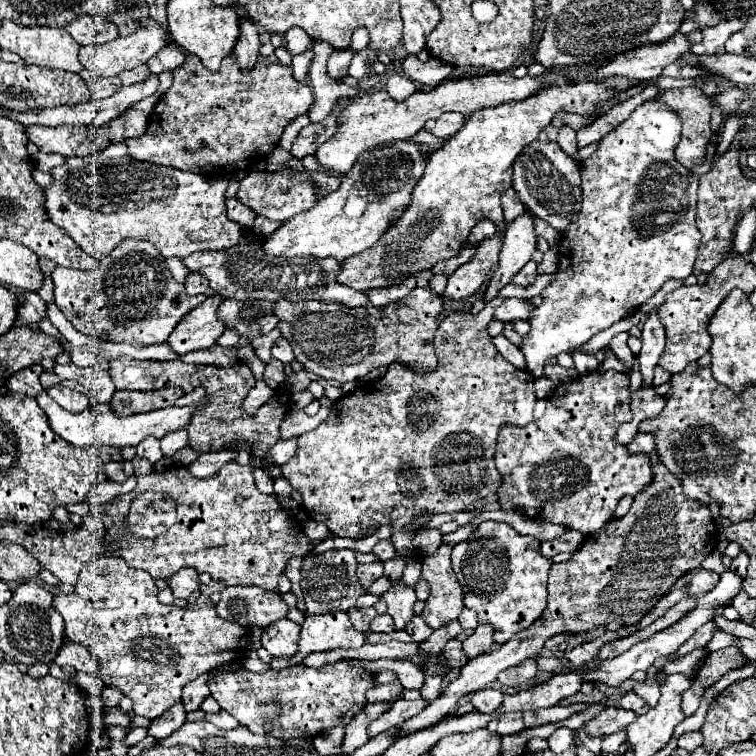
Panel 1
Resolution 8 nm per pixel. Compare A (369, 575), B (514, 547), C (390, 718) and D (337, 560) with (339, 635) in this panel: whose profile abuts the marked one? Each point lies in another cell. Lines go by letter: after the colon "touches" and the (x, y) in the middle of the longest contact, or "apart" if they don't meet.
A: apart
B: apart
C: apart
D: touches (328, 612)

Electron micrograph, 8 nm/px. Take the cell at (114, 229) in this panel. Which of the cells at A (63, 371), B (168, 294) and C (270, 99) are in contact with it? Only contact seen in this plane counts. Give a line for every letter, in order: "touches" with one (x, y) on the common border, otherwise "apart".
A: apart
B: touches (138, 239)
C: touches (176, 168)

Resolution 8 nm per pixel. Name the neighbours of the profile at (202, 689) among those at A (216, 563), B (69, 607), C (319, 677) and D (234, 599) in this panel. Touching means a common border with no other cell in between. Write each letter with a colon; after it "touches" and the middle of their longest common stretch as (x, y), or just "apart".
A: apart
B: touches (189, 683)
C: touches (208, 685)
D: apart

